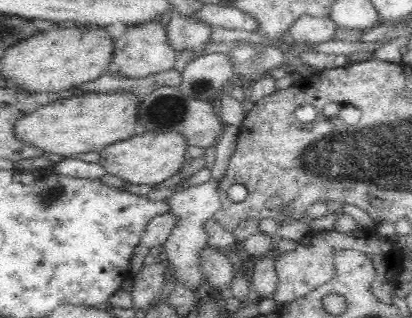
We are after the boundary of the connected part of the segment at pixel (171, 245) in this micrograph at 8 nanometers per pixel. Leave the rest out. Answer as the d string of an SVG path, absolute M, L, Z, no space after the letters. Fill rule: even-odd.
M214 178L205 183L181 189L168 198L168 212L176 214L178 221L176 221L176 227L172 229L169 239L162 246L163 258L166 263L174 265L175 277L179 279L180 283L183 283L184 287L188 287L190 291L197 291L198 296L203 295L206 290L199 260L201 249L207 245L204 223L221 208L221 202L219 182Z

